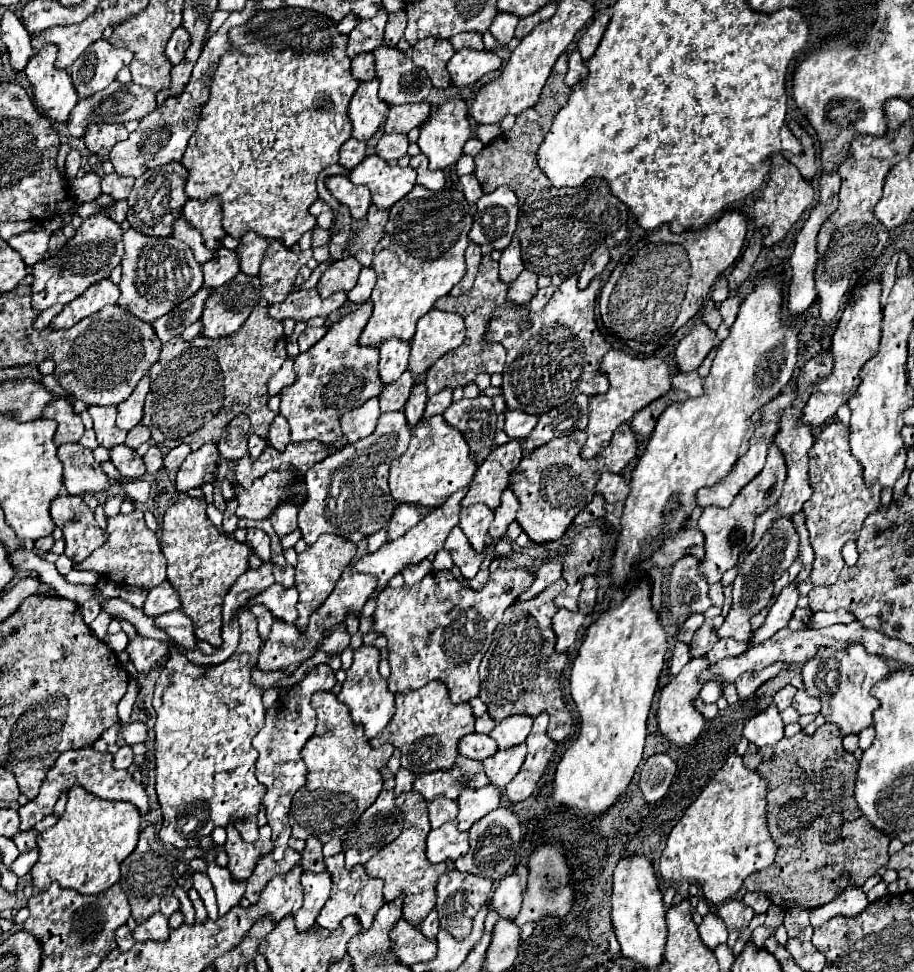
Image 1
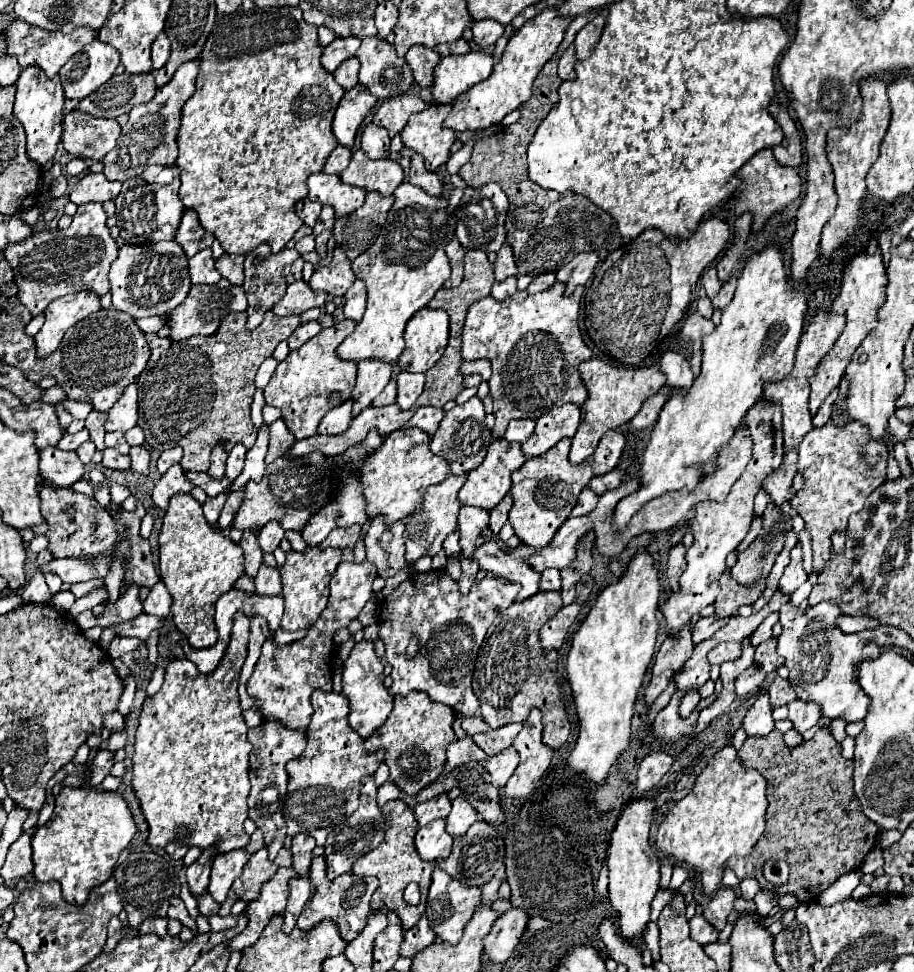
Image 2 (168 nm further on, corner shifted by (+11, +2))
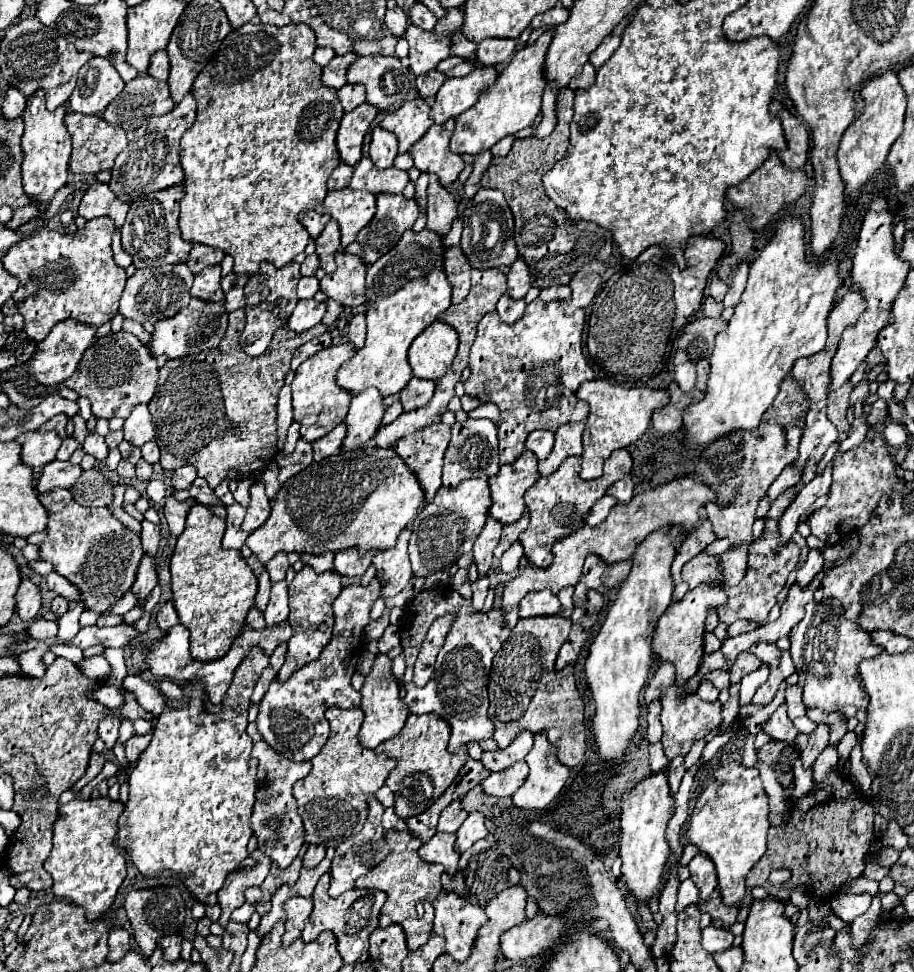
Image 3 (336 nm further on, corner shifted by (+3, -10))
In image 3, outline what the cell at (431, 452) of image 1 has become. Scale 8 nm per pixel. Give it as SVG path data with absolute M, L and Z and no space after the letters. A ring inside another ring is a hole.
M361 447L355 451L341 451L319 463L311 463L301 473L293 475L287 483L281 485L275 499L271 499L271 513L267 521L255 529L245 545L257 555L265 565L277 551L297 551L297 553L323 553L323 551L341 551L347 547L357 547L361 555L369 549L385 549L395 545L399 533L417 517L425 503L425 491L405 461L395 453L395 449L379 447Z

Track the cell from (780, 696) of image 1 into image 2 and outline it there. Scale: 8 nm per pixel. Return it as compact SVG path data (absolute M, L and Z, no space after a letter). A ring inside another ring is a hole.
M775 677L773 683L769 685L769 697L771 697L771 705L779 707L779 705L787 705L789 701L795 701L795 691L791 689L791 683L787 679Z

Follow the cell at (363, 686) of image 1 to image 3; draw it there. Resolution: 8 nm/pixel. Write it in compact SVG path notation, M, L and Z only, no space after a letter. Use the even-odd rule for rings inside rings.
M379 653L373 661L371 671L365 675L365 683L361 687L361 709L365 713L365 719L359 729L359 743L367 749L375 749L379 743L393 739L405 725L405 719L409 715L407 705L399 697L399 687L395 675L389 671L389 657Z

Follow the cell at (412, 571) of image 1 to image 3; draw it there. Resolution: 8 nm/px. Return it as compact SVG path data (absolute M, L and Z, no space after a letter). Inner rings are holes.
M403 529L401 535L397 537L395 547L377 551L373 557L373 565L377 569L377 579L381 581L383 597L395 597L413 577L409 555L407 555L409 537L411 537L411 531Z

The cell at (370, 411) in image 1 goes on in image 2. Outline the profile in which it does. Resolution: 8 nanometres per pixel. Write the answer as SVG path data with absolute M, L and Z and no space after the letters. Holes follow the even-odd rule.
M349 399L349 401L345 401L343 405L331 409L331 411L323 417L323 421L319 423L317 435L339 435L339 433L343 433L343 431L349 427L351 419L353 419L353 417L351 417L351 407L353 407L353 401Z

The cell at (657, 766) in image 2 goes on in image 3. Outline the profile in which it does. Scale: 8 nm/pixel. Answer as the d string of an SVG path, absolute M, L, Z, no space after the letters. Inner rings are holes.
M675 757L669 767L665 769L667 771L667 779L669 779L669 787L671 787L671 795L677 793L679 789L679 783L681 783L681 777L685 773L685 765L683 765L683 757Z

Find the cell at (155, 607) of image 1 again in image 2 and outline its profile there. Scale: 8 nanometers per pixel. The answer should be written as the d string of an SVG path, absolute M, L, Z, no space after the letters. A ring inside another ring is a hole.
M159 581L155 587L151 587L151 593L149 593L147 601L143 603L143 611L163 619L169 615L169 607L171 607L171 595L169 595L165 583Z

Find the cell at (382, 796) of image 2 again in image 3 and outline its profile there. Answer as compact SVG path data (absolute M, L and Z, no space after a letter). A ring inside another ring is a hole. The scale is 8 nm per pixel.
M387 807L383 813L383 827L385 829L405 829L405 819L401 819L399 815L395 815L393 807Z

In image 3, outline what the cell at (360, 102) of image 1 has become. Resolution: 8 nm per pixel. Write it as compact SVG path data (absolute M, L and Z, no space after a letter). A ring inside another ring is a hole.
M361 103L353 111L345 113L341 119L341 127L337 131L337 149L341 153L341 161L347 165L355 165L361 161L363 137L375 119L379 109L369 103Z

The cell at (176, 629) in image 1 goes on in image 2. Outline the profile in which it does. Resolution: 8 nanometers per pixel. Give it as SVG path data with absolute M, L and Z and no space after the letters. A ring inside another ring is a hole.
M141 613L139 617L135 617L135 621L115 625L115 635L127 635L127 637L137 637L137 639L145 641L153 629L159 629L163 625L165 625L163 619L147 615L147 613Z

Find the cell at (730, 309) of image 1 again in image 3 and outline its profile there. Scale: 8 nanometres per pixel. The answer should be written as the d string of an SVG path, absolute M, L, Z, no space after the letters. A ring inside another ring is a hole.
M743 261L739 265L739 269L735 271L733 279L731 279L731 285L729 285L729 291L723 299L723 307L735 307L741 299L741 293L745 291L745 283L747 283L747 271L749 271L749 265Z

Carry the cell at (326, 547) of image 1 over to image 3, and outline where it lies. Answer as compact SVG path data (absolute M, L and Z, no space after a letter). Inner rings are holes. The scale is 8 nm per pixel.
M305 565L301 571L295 573L291 585L289 585L289 623L293 627L293 637L289 639L289 649L285 663L279 671L279 681L287 681L299 667L305 663L313 661L319 657L327 641L331 639L333 631L333 601L341 593L341 575L337 571L325 571L325 573L315 573L309 565Z

